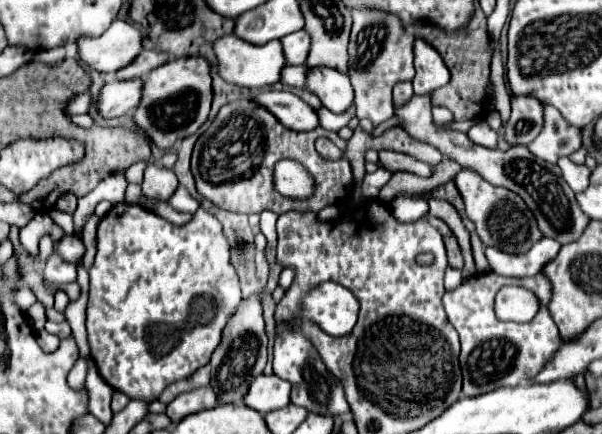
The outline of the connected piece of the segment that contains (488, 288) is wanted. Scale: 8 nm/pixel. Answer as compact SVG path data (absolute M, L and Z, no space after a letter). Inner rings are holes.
M493 271L481 273L479 277L473 275L465 279L457 289L445 291L443 295L445 313L461 337L459 363L463 373L463 393L467 397L477 397L499 387L517 387L523 383L531 383L535 375L543 369L543 365L547 365L547 361L555 357L555 353L561 349L561 337L555 321L551 321L551 315L547 311L551 295L553 295L551 281L543 273L537 273L535 277L507 279ZM509 283L527 287L539 297L541 309L533 321L521 325L521 323L505 323L495 317L493 297L497 289Z

